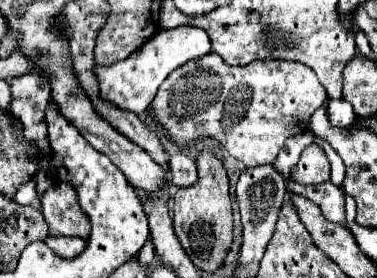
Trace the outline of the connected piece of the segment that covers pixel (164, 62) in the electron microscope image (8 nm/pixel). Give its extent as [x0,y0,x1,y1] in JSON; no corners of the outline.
[96,26,210,114]

